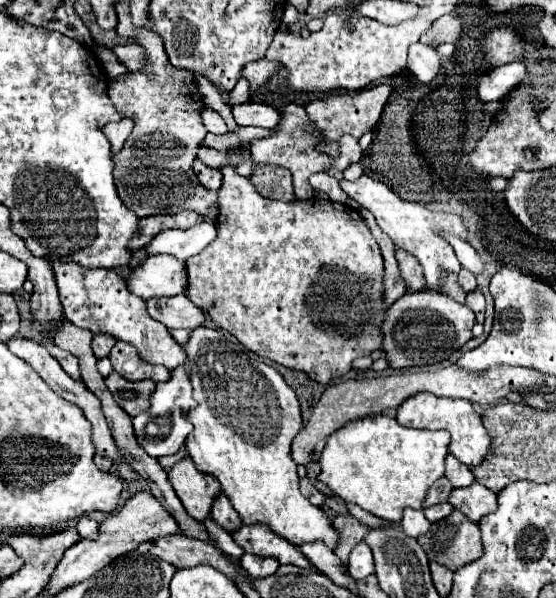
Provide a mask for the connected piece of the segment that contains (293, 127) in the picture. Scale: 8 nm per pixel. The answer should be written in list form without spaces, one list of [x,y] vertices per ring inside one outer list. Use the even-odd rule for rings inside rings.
[[[284,103],[278,109],[280,109],[280,123],[274,127],[274,135],[264,137],[264,139],[254,139],[254,143],[250,143],[252,161],[254,161],[254,165],[270,163],[270,165],[288,167],[290,171],[294,171],[296,199],[312,199],[314,191],[308,183],[308,177],[318,171],[328,171],[330,155],[326,155],[314,147],[314,135],[310,133],[308,115],[306,115],[304,107],[300,107],[296,103]]]

